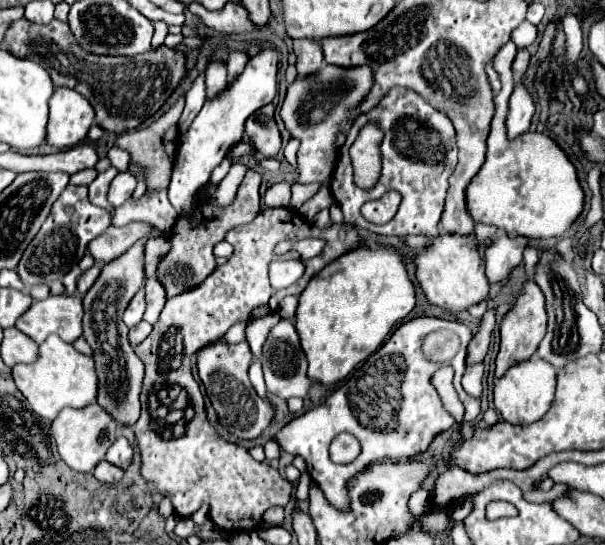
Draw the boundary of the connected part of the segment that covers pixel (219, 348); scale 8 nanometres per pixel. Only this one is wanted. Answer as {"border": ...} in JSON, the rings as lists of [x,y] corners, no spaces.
{"border":[[[223,341],[207,345],[205,349],[201,349],[197,353],[197,367],[199,367],[199,377],[205,385],[207,397],[213,403],[213,409],[217,411],[219,423],[239,441],[251,441],[257,439],[265,427],[269,427],[269,423],[273,421],[275,415],[275,407],[261,399],[251,381],[249,381],[249,363],[251,363],[251,349],[249,343],[237,343],[237,345],[227,345]]]}

